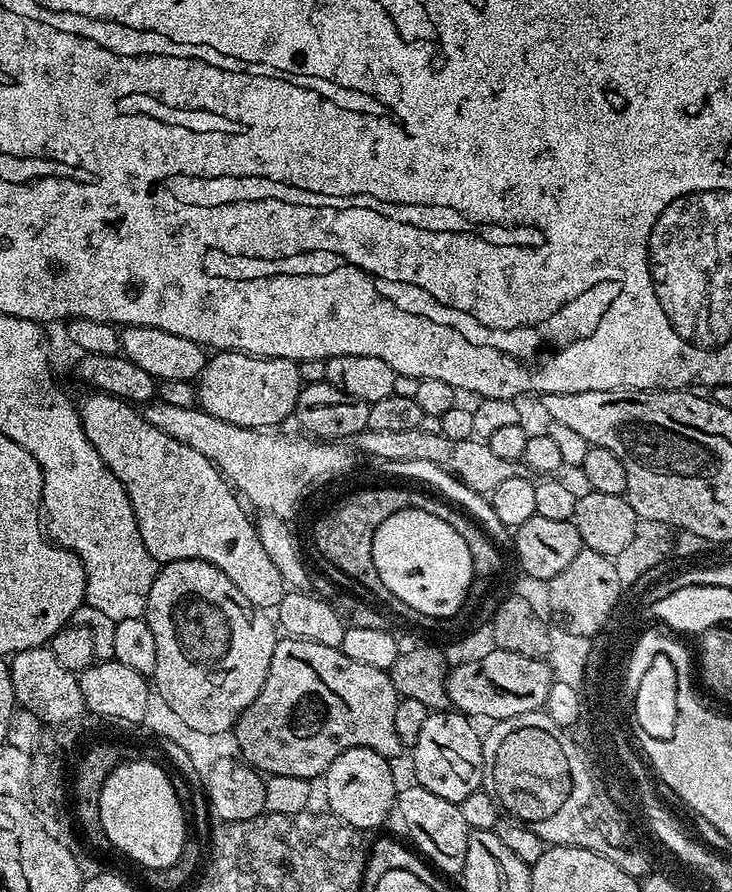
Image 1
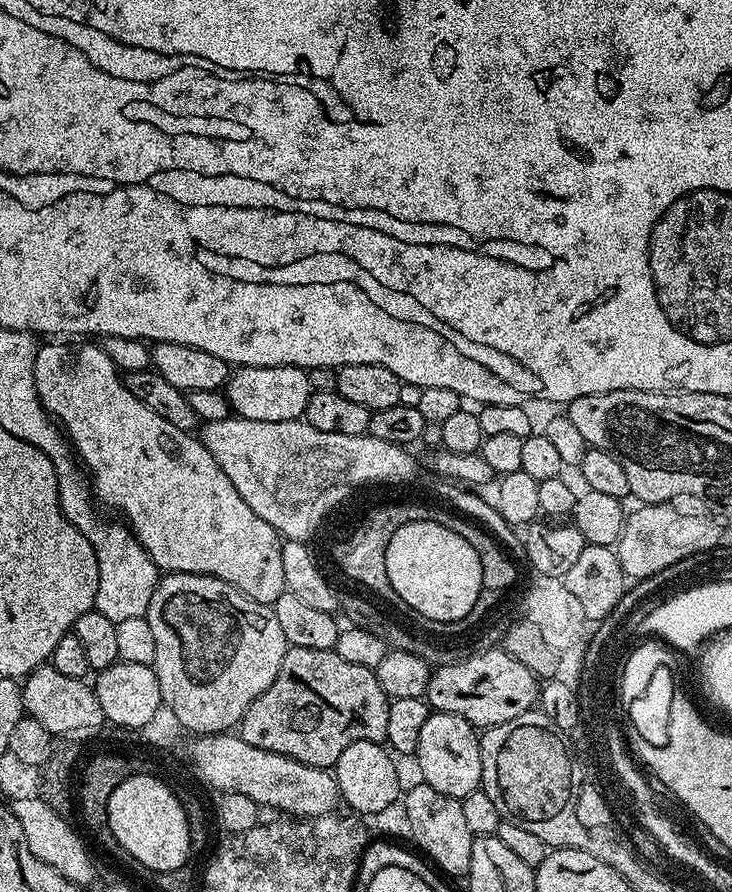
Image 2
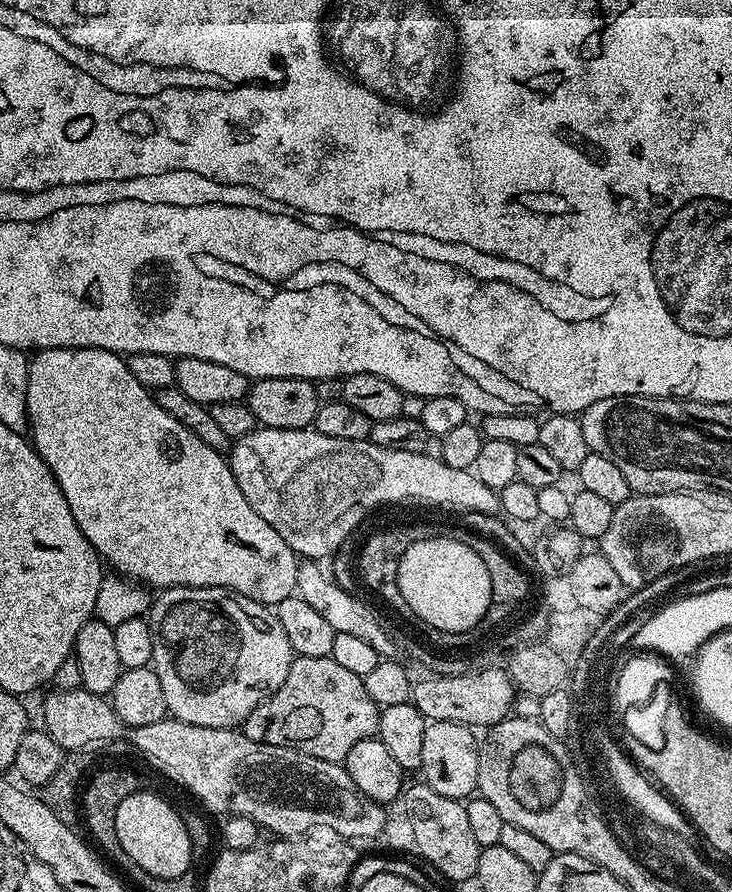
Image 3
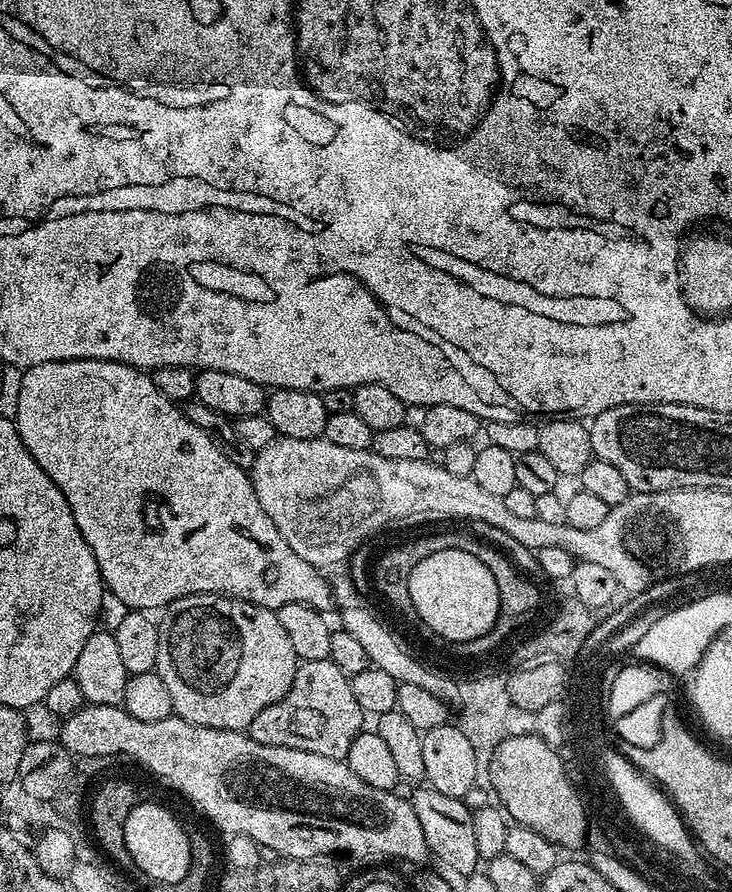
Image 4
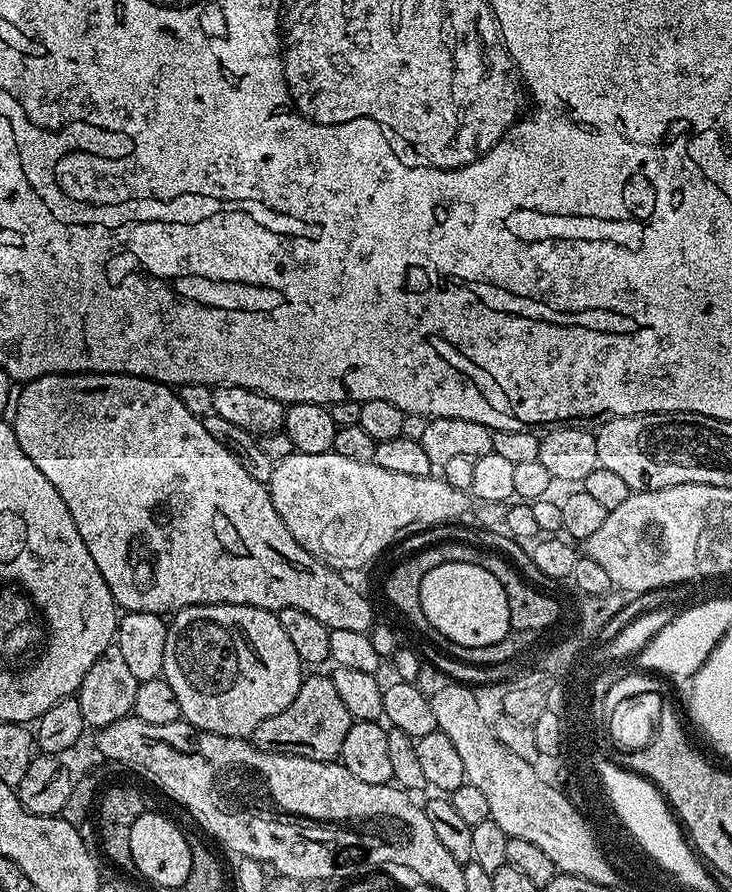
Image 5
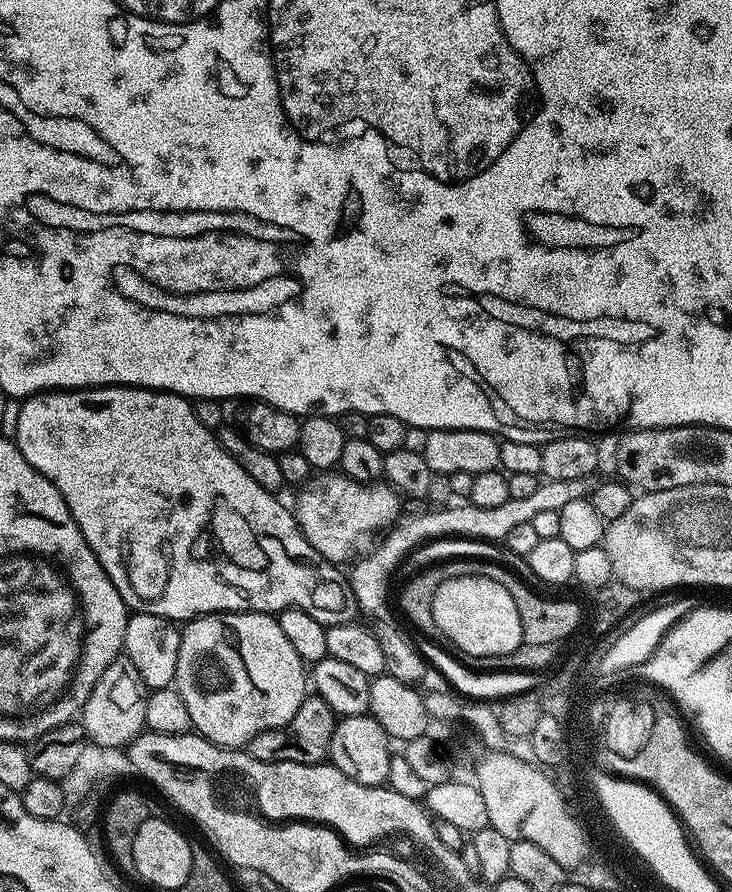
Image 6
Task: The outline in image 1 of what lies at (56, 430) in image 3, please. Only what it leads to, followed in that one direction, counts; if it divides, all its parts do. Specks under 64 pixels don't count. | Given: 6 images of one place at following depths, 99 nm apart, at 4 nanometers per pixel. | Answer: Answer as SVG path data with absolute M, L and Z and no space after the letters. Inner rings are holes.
M99 390L91 394L79 405L80 421L102 462L127 490L146 550L157 562L205 560L218 566L230 582L241 586L255 582L256 568L266 568L258 580L256 604L265 610L275 610L286 591L284 579L274 568L274 558L266 554L253 517L244 513L241 497L219 468L198 454L198 450L174 442L170 434L150 426L129 401ZM200 480L223 481L200 484Z

